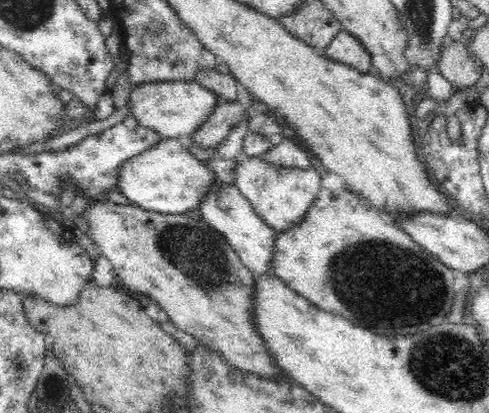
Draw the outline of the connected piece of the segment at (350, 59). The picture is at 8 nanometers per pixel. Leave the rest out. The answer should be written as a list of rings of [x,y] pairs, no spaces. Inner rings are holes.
[[[347,31],[338,33],[327,46],[325,55],[336,61],[355,68],[363,73],[372,70],[372,57],[366,47]]]

